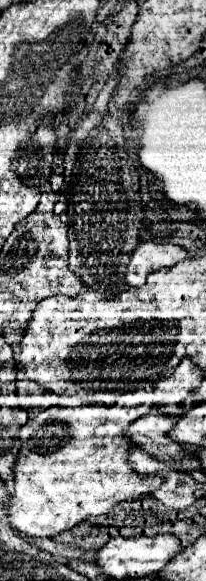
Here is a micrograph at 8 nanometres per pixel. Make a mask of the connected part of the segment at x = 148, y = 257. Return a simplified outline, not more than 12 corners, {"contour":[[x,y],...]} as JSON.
{"contour":[[139,242],[129,254],[125,284],[141,288],[147,274],[173,266],[187,252]]}

